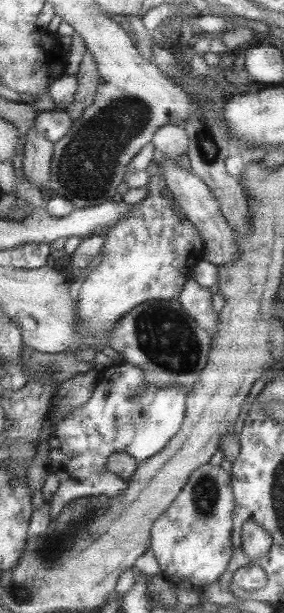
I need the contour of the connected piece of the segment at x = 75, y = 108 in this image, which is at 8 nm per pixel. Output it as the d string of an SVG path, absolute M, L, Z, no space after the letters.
M89 49L85 53L83 62L81 63L81 71L78 75L81 81L76 102L66 109L74 117L74 121L82 119L86 109L94 105L100 83L103 81L99 71L99 64Z

